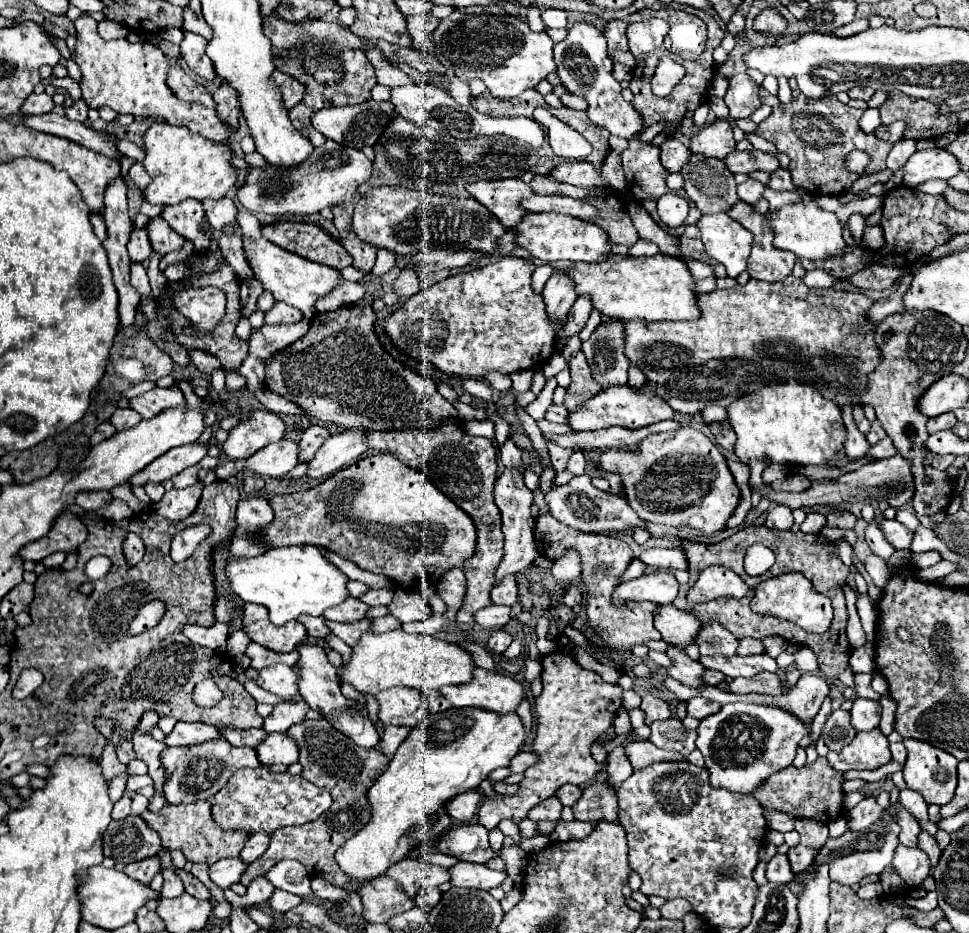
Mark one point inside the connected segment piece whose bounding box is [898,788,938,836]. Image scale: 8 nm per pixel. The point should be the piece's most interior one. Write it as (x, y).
(913, 801)

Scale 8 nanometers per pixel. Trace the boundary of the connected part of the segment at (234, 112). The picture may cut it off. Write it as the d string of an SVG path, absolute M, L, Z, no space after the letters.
M222 84L212 98L216 102L218 118L232 128L232 122L238 122L240 118L240 100L236 100L236 92L232 92L228 84Z

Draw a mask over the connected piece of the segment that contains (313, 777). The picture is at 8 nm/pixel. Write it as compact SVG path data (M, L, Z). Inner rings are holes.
M324 718L304 720L296 726L292 726L288 730L288 734L294 736L294 740L298 740L300 764L304 766L302 778L306 778L314 786L326 788L332 794L334 802L332 802L330 810L324 812L324 816L320 816L320 820L316 820L312 824L304 824L304 826L280 828L280 832L274 832L264 856L260 860L256 860L256 864L250 864L244 870L240 882L244 886L248 886L254 878L266 874L276 862L280 862L282 858L290 858L290 860L298 860L308 870L310 876L320 876L334 886L346 886L346 884L350 884L350 878L340 870L334 854L350 836L354 836L358 830L362 830L368 824L368 820L372 818L372 810L370 810L370 802L368 802L366 794L368 794L370 786L376 782L376 778L388 768L390 760L376 748L364 750L364 748L352 744L352 740L348 740L344 734L336 732L332 728L332 724Z

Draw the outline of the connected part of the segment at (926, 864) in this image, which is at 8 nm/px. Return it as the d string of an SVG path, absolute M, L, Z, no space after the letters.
M900 844L896 848L892 866L910 888L920 886L930 876L930 860L920 848L906 848Z

